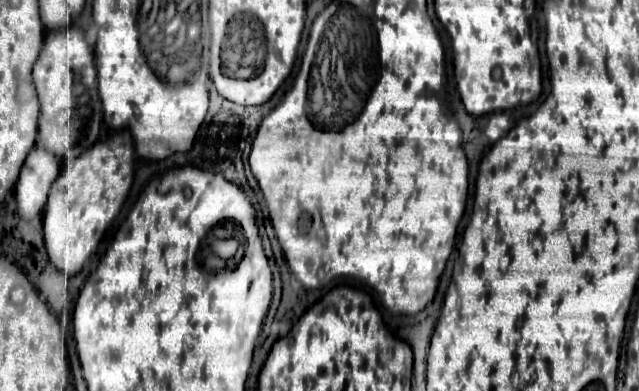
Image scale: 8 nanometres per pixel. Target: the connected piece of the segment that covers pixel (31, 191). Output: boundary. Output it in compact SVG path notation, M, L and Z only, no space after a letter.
M38 135L34 148L26 156L26 162L20 170L20 178L16 182L16 200L18 212L24 220L40 216L46 206L48 190L56 180L62 168L62 162L76 158L58 158L52 152L44 150L38 142Z

